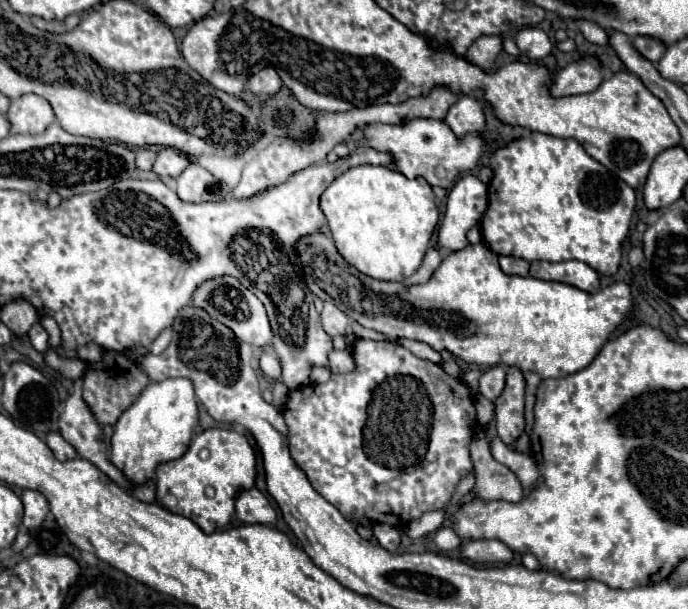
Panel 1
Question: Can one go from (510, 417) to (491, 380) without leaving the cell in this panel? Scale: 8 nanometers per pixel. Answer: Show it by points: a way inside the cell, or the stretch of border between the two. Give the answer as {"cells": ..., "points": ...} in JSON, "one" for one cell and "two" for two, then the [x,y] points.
{"cells":"two","points":[[494,401],[497,398],[499,398],[499,396],[503,393],[506,384],[506,367]]}

